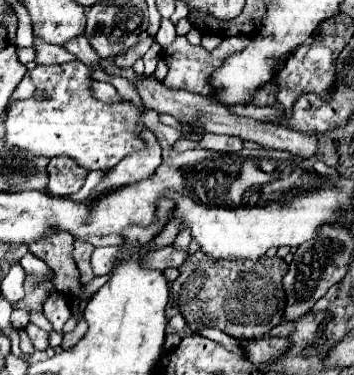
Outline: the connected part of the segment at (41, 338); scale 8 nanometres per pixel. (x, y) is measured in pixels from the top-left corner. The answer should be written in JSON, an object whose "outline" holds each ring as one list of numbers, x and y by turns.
{"outline":[[32,323,26,326,26,332,30,337,33,346,36,350,46,350,49,346,49,334]]}

